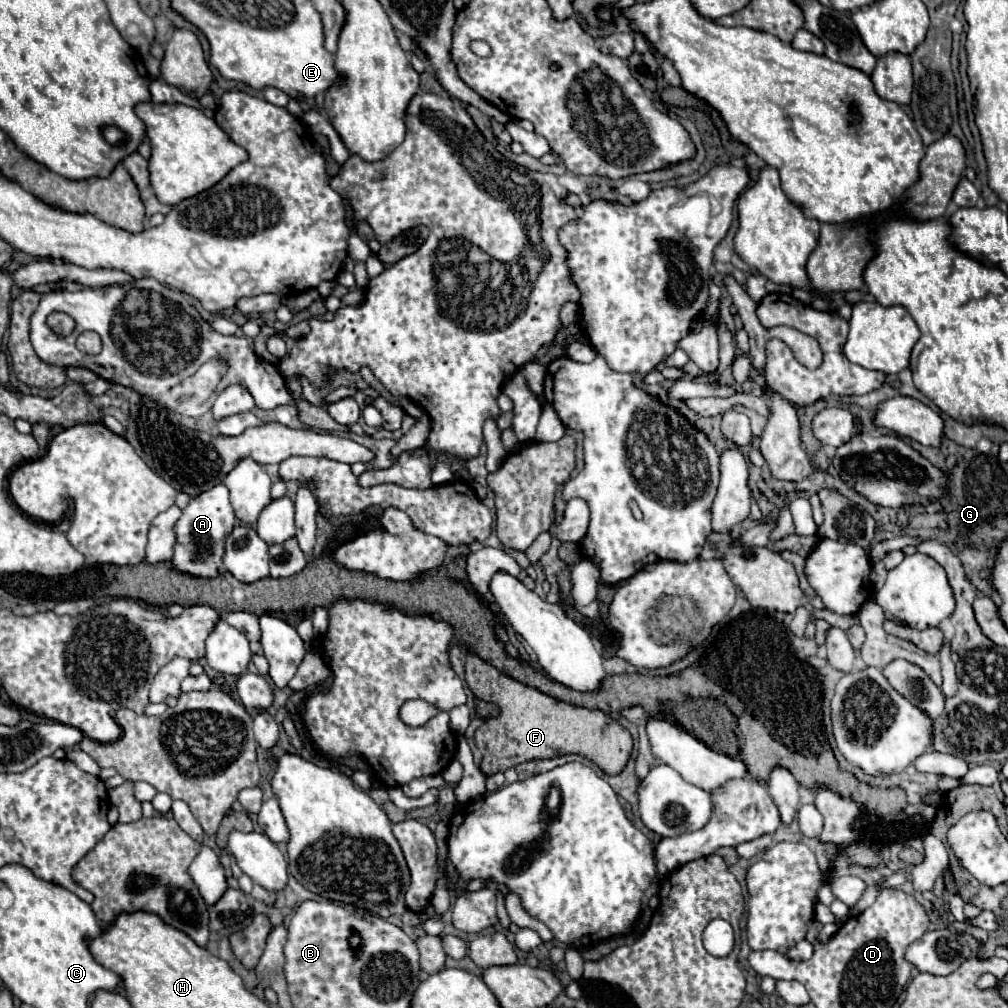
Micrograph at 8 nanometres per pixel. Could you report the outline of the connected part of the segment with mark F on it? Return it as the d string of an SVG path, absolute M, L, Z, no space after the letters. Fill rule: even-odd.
M466 653L466 683L478 699L500 707L500 715L492 721L484 721L474 735L476 747L482 751L480 771L484 775L494 775L498 771L504 773L506 769L532 759L552 759L570 753L590 759L606 775L618 775L632 755L634 743L630 733L606 713L562 703L550 695L526 687L502 675L474 653Z

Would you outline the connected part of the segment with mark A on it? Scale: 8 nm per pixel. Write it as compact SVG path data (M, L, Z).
M220 483L210 491L190 499L188 507L182 511L178 523L174 525L176 545L172 555L172 567L178 573L202 577L202 579L216 579L222 571L222 555L224 555L224 541L226 535L236 527L234 509L228 501L228 489Z

